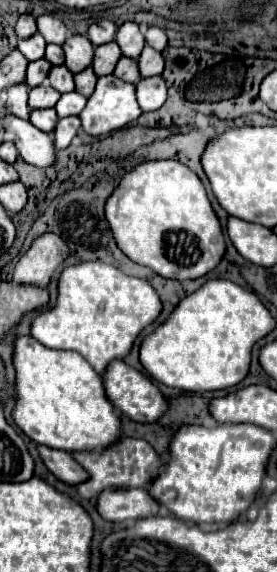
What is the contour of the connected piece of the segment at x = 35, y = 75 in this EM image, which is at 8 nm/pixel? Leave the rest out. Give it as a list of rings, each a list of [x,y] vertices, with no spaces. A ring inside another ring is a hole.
[[[36,60],[36,62],[30,62],[28,64],[28,70],[26,70],[26,84],[28,86],[40,86],[46,78],[48,78],[48,72],[50,72],[52,64],[46,62],[46,60]]]

